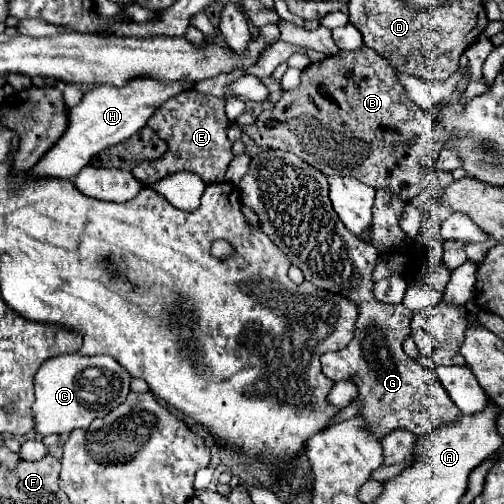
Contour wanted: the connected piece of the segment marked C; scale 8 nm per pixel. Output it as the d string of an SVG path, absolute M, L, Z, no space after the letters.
M74 352L74 354L62 354L56 358L50 358L40 366L34 378L34 386L36 386L36 402L32 404L34 430L42 436L70 434L76 428L86 430L92 424L92 420L106 416L110 410L114 410L126 400L130 392L130 382L132 382L132 376L120 364L116 364L112 356L80 356L80 352Z

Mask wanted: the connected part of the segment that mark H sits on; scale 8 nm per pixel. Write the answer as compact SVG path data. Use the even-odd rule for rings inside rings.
M148 78L132 80L124 88L112 88L112 86L96 86L90 88L82 102L74 106L68 112L68 128L62 134L62 138L48 150L40 162L32 168L28 176L32 178L64 178L74 180L78 172L102 150L130 138L132 134L140 132L140 128L146 126L146 120L152 116L152 112L166 102L168 98L190 90L192 84L188 82L176 82L176 84L164 84Z

